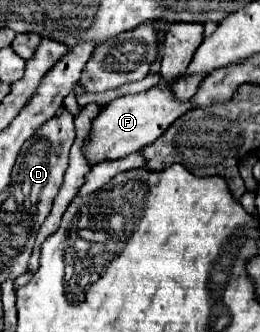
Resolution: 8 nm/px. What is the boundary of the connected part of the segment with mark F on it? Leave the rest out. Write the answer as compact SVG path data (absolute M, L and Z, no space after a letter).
M151 87L149 91L143 91L137 95L119 97L107 103L99 111L99 115L91 121L89 137L85 141L85 159L89 159L89 163L95 165L107 159L121 159L129 153L141 151L145 145L161 137L161 133L165 133L165 129L189 109L191 109L191 103L177 103L173 99L173 93L161 87Z

